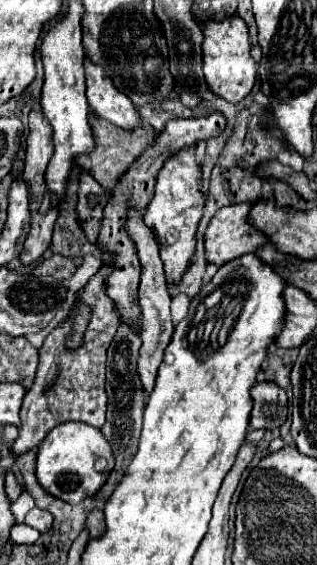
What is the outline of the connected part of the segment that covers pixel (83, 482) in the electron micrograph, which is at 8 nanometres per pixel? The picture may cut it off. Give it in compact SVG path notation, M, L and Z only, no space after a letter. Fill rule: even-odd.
M79 421L57 425L41 443L37 455L37 479L41 487L67 503L81 503L83 499L93 497L107 481L113 467L115 457L103 433Z

